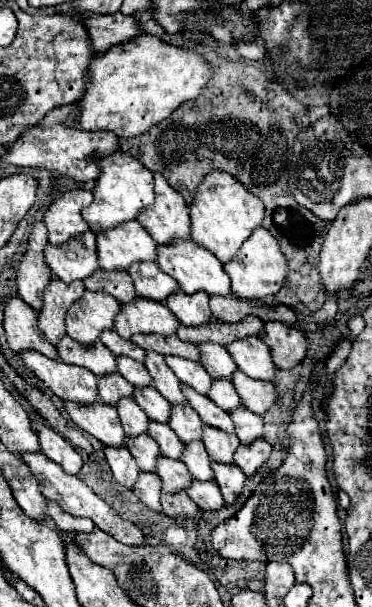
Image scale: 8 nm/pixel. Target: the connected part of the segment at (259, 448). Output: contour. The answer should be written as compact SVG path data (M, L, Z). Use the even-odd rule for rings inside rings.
M258 438L254 446L238 448L238 454L234 454L234 464L240 466L246 476L252 476L260 468L260 464L270 456L270 452L272 452L272 446L264 438Z

